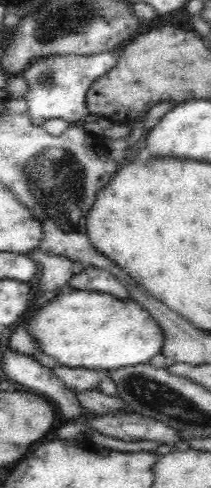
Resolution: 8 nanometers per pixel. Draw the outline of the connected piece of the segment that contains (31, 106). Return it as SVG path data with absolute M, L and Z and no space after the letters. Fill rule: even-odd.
M117 51L96 53L95 55L48 55L29 60L21 75L25 79L28 89L23 97L27 102L29 118L35 126L42 126L47 119L61 117L69 123L82 122L89 114L85 106L85 95L92 81L105 75L117 63ZM47 75L50 80L46 84L39 84L37 79Z

